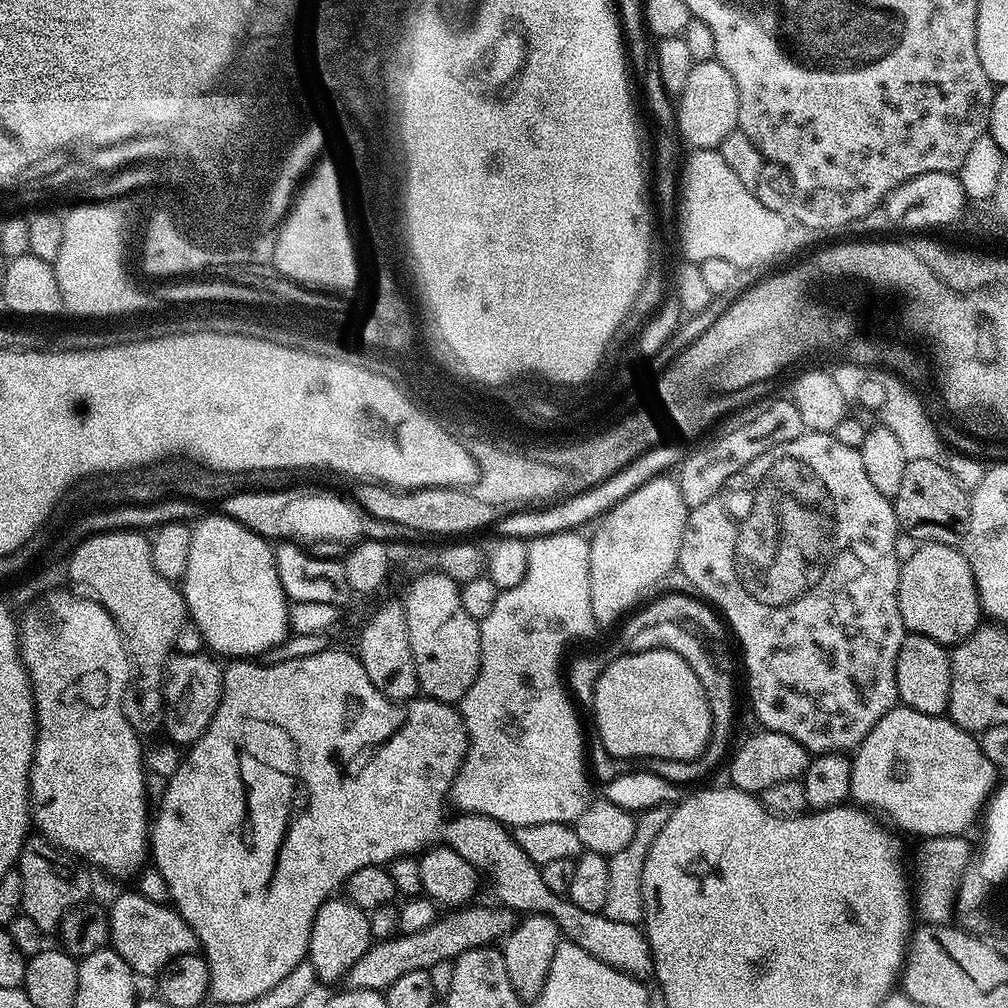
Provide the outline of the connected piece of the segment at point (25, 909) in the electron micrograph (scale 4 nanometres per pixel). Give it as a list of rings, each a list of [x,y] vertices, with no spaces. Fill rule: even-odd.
[[[39,834],[29,835],[24,841],[20,858],[18,861],[18,871],[22,878],[22,912],[23,915],[37,924],[38,930],[42,930],[46,934],[52,934],[60,927],[60,920],[72,908],[78,908],[81,904],[89,899],[88,896],[92,892],[92,876],[89,865],[83,860],[69,856],[67,852],[63,852],[61,848],[55,848],[50,841],[44,839]]]

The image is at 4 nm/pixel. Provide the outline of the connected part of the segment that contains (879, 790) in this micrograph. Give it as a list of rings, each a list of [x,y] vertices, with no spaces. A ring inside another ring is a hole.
[[[897,706],[891,708],[886,715],[878,718],[876,725],[870,730],[870,734],[866,734],[866,738],[855,749],[854,755],[851,757],[852,764],[852,786],[851,799],[855,801],[861,808],[868,809],[873,814],[879,814],[893,829],[899,830],[901,833],[909,832],[915,838],[931,838],[933,836],[964,836],[967,828],[972,823],[981,819],[985,810],[985,805],[989,797],[993,793],[993,789],[998,784],[998,769],[992,765],[990,758],[986,758],[986,754],[980,749],[980,741],[975,735],[966,730],[962,730],[957,724],[944,716],[931,716],[930,714],[922,714],[913,708],[905,708]]]

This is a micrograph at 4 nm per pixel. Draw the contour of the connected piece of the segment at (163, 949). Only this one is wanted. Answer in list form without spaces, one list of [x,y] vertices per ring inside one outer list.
[[[129,890],[117,898],[108,908],[110,918],[110,947],[122,954],[122,962],[130,966],[137,977],[159,977],[164,967],[174,958],[185,956],[199,949],[200,943],[194,930],[175,907],[150,902],[141,892]]]

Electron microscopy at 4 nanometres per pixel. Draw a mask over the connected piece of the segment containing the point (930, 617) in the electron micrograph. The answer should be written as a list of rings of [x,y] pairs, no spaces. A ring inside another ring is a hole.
[[[921,543],[917,552],[912,552],[900,565],[898,578],[898,610],[909,633],[925,636],[945,646],[963,642],[982,623],[982,609],[974,574],[970,574],[970,562],[966,562],[963,551],[950,544]]]

